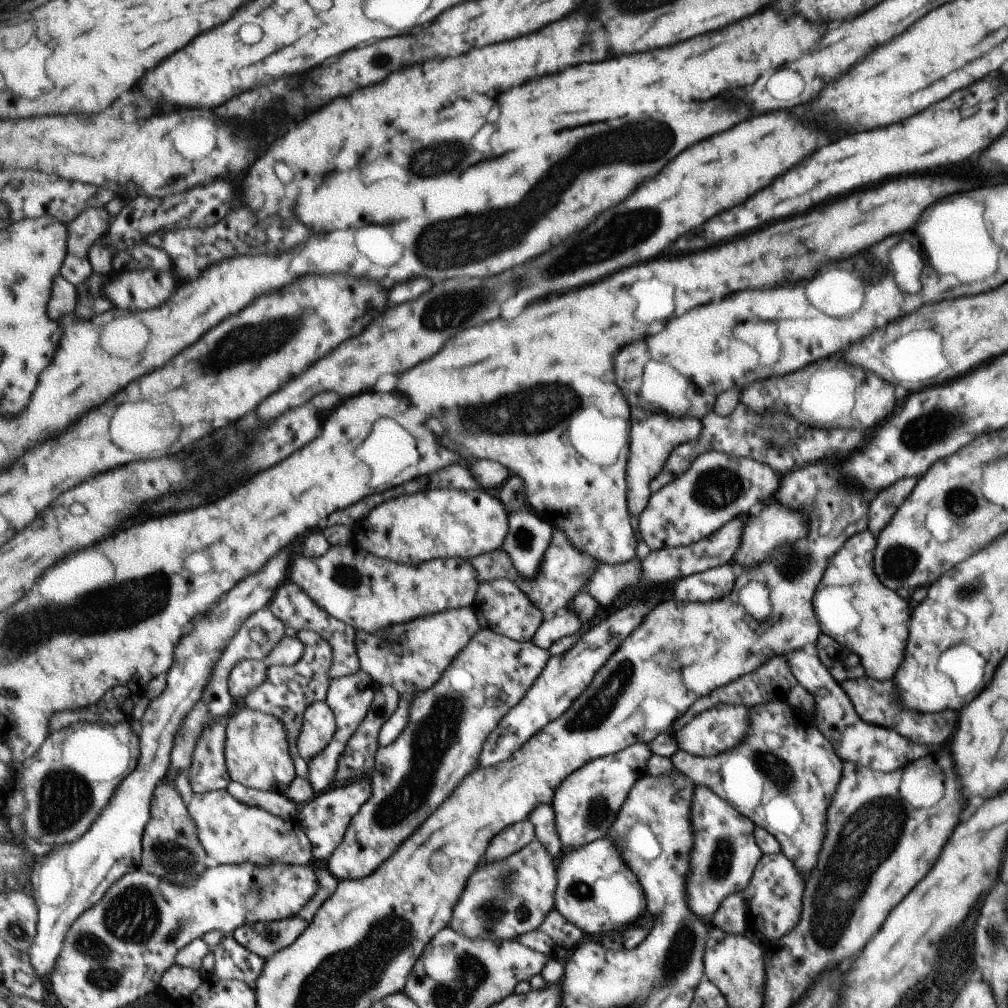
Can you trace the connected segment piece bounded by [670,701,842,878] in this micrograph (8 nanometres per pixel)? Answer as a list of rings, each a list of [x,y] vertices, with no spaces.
[[[783,701],[749,707],[748,735],[741,746],[714,757],[700,757],[679,749],[670,759],[677,771],[689,776],[696,785],[712,788],[723,800],[729,801],[756,826],[766,830],[779,843],[780,852],[793,863],[801,878],[807,878],[817,862],[826,831],[826,808],[841,778],[842,760],[831,744],[815,728],[811,718],[795,716]]]

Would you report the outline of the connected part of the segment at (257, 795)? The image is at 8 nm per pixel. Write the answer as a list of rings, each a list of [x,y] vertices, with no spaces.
[[[232,781],[226,788],[237,800],[246,805],[257,806],[266,811],[274,811],[275,814],[283,818],[292,819],[296,812],[296,805],[279,794],[273,794],[269,791],[247,788],[240,782]]]

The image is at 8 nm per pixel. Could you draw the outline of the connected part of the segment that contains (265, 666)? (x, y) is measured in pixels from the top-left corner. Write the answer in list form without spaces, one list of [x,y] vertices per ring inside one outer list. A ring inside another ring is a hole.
[[[247,659],[236,664],[230,674],[230,693],[243,703],[246,696],[259,688],[268,679],[270,665],[266,661]]]

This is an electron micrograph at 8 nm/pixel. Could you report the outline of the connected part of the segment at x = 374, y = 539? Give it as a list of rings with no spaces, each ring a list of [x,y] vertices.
[[[427,490],[407,494],[376,506],[365,522],[355,528],[353,541],[356,546],[378,557],[398,563],[419,566],[435,559],[455,558],[470,560],[502,548],[508,539],[510,522],[506,506],[500,499],[485,490]]]

